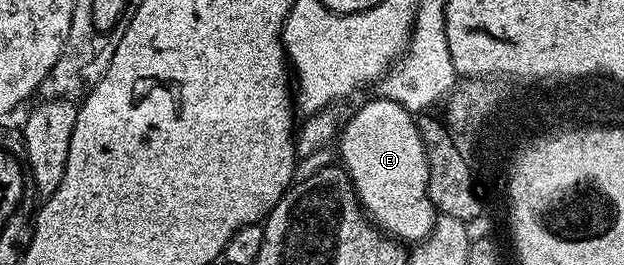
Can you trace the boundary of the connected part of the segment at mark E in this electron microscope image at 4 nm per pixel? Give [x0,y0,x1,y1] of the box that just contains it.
[339,98,438,242]

